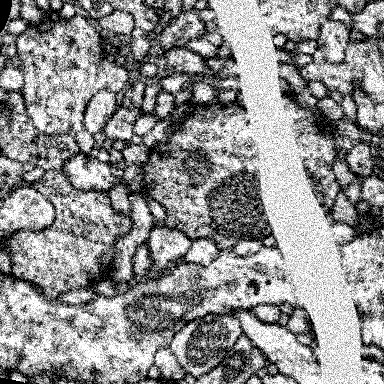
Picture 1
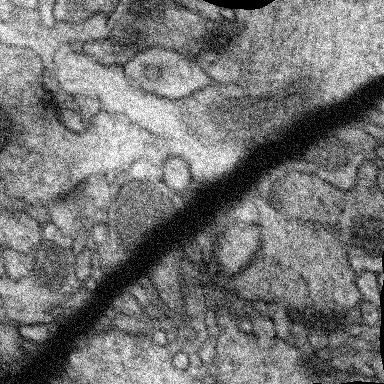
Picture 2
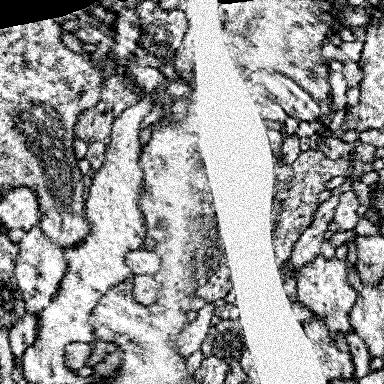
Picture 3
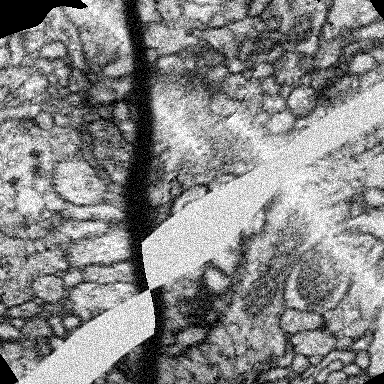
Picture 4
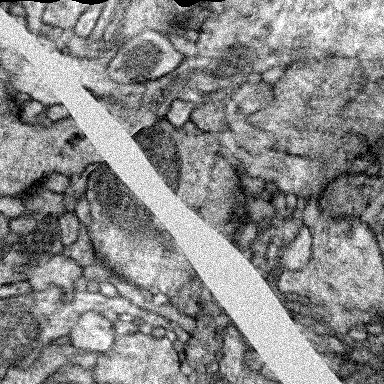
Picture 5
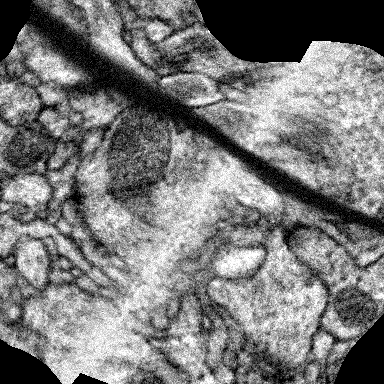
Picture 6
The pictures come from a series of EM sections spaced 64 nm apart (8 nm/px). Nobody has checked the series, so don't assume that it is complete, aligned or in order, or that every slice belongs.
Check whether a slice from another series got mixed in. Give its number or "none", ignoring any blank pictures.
none

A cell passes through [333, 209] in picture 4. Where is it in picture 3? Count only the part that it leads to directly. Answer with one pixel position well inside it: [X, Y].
[76, 356]

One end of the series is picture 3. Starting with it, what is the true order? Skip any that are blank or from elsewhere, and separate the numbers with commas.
3, 2, 6, 5, 1, 4

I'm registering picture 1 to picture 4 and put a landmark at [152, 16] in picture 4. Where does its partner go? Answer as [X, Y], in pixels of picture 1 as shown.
[335, 54]

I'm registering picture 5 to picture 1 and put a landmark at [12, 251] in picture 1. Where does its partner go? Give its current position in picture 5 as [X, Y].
[366, 79]

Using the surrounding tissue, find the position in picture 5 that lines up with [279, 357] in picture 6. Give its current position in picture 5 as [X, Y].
[369, 302]

